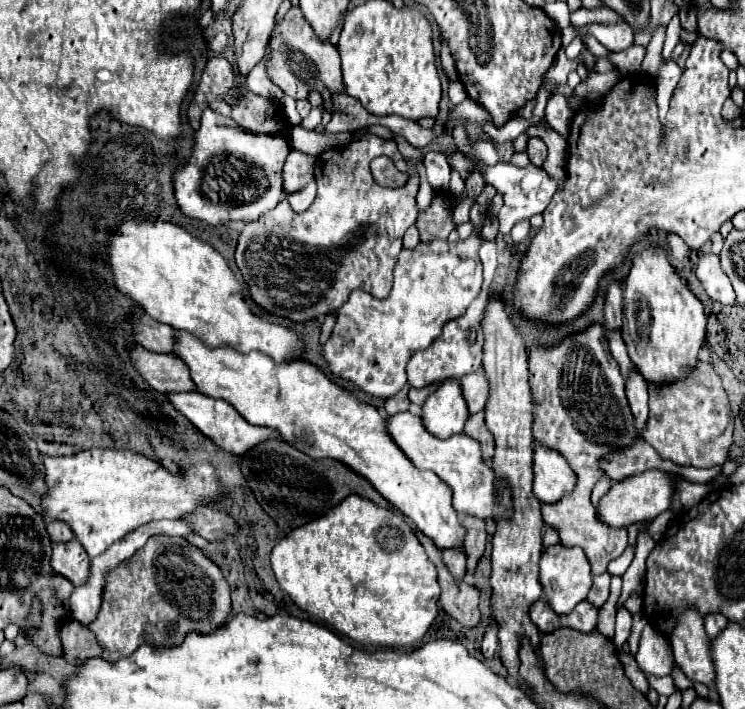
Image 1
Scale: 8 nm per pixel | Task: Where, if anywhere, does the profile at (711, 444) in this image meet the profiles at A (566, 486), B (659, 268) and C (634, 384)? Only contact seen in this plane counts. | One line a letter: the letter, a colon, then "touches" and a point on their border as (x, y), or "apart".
A: apart
B: touches (677, 380)
C: touches (648, 410)

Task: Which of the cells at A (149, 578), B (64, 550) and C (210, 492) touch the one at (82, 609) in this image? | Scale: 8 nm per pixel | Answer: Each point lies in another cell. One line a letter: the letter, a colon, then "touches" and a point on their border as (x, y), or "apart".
A: touches (124, 561)
B: touches (87, 576)
C: touches (132, 531)

